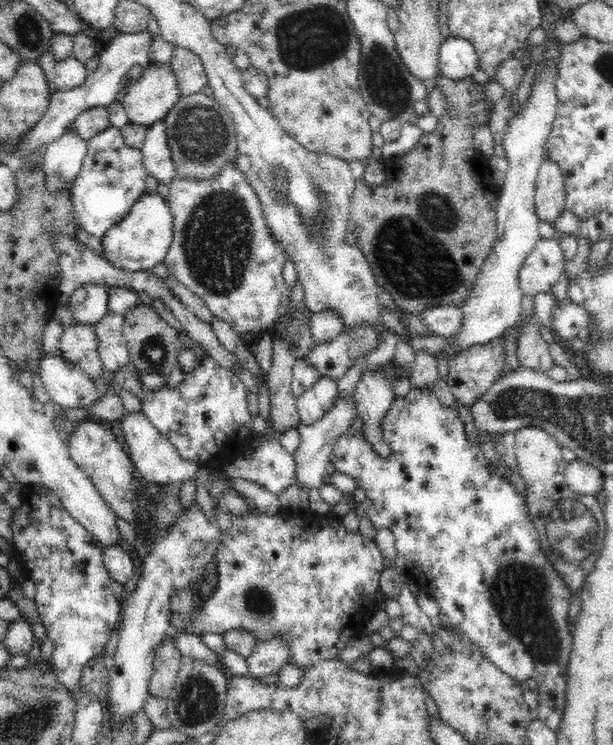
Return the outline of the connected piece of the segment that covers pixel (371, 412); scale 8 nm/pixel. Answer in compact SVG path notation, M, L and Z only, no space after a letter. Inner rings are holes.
M378 367L376 370L368 370L366 376L360 378L353 393L357 412L364 421L362 435L381 458L392 455L391 447L384 441L380 428L388 407L392 406L397 397L392 389L391 382L383 376L381 367Z

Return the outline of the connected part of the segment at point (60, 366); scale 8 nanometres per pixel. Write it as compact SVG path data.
M60 351L45 354L38 375L51 401L63 408L88 408L102 398L94 380L67 362Z

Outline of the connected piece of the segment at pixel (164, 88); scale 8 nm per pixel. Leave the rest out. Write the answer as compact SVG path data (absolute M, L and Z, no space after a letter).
M159 64L158 66L150 65L143 69L142 75L133 80L119 99L130 123L149 127L157 120L166 118L180 97L178 81L172 67L169 64Z

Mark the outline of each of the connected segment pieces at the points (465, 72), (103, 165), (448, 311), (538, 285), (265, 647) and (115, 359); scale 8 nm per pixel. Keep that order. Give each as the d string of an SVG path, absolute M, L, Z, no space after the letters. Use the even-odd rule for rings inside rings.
M451 34L441 42L438 53L440 75L464 80L479 69L478 61L478 53L470 41Z
M110 125L87 140L87 153L81 171L70 188L71 201L80 227L90 236L103 238L109 228L128 214L133 202L146 192L145 180L148 175L142 151L124 142L121 129Z
M452 304L424 310L418 316L433 335L445 339L457 336L463 326L463 311Z
M555 238L538 239L524 259L518 273L518 284L524 295L551 293L553 284L564 272L564 255Z
M279 636L258 641L247 658L249 676L262 678L268 674L275 674L287 662L288 653L287 642Z
M108 311L95 325L98 353L104 366L104 377L116 373L129 364L127 341L123 336L125 316Z

